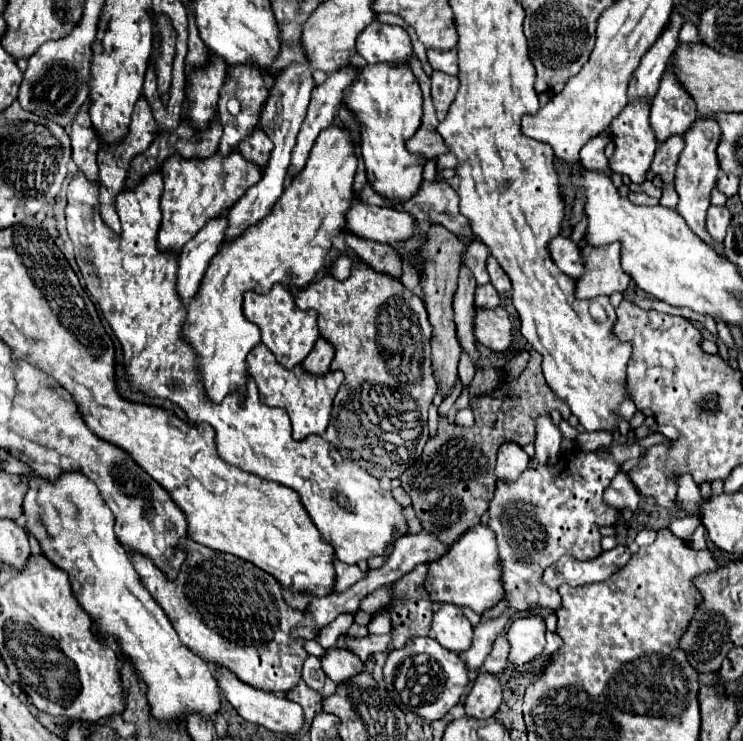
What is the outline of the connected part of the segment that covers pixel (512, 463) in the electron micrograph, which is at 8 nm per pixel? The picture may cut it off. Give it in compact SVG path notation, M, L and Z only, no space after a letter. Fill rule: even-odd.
M507 441L499 447L495 465L495 473L499 479L515 479L519 477L519 473L523 473L527 465L529 465L529 455L517 443Z

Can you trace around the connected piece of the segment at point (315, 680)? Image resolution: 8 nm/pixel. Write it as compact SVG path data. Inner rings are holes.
M307 657L305 665L303 665L301 679L303 679L311 689L315 689L315 691L321 691L321 689L323 689L325 673L323 673L323 669L321 669L319 657Z

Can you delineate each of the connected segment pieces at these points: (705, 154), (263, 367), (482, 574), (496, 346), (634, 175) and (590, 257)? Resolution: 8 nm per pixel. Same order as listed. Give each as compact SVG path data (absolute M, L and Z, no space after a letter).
M709 117L697 119L683 137L685 137L685 149L679 157L677 171L675 171L675 191L679 195L677 213L687 221L687 225L699 239L703 239L707 245L711 245L719 255L725 255L723 243L713 241L705 229L705 213L709 209L709 195L711 195L711 189L719 175L719 165L717 165L717 157L715 157L715 145L719 143L719 125L717 125L717 121L713 121Z
M257 345L249 355L247 355L247 373L257 385L257 391L261 395L261 401L267 403L269 407L281 407L287 411L291 425L293 425L293 439L301 441L307 435L323 435L329 423L331 415L331 405L333 399L345 379L343 373L327 373L323 377L311 377L311 373L303 371L301 365L293 369L283 369L277 361L275 355L265 349L265 345Z
M479 523L477 527L469 529L469 533L465 533L459 541L455 541L449 547L449 553L445 553L439 561L433 561L429 565L425 589L427 589L433 603L451 603L451 605L457 605L457 607L469 607L479 615L483 611L495 607L503 599L503 589L499 585L499 555L497 555L495 535L491 533L491 529L487 529L487 525Z
M475 307L475 339L493 349L493 351L507 351L511 347L511 321L503 307L495 309L481 309Z
M627 105L619 117L611 123L613 131L613 143L615 143L615 153L609 159L609 167L613 173L627 175L631 183L643 183L645 175L649 171L649 165L653 161L653 153L657 149L655 145L655 133L651 133L649 125L649 105Z
M619 243L607 245L605 249L591 249L587 245L581 257L585 273L575 279L575 297L593 299L615 291L623 293L629 287L631 277L619 265Z

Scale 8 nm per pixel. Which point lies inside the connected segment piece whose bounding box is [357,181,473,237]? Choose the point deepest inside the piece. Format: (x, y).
(435, 203)

